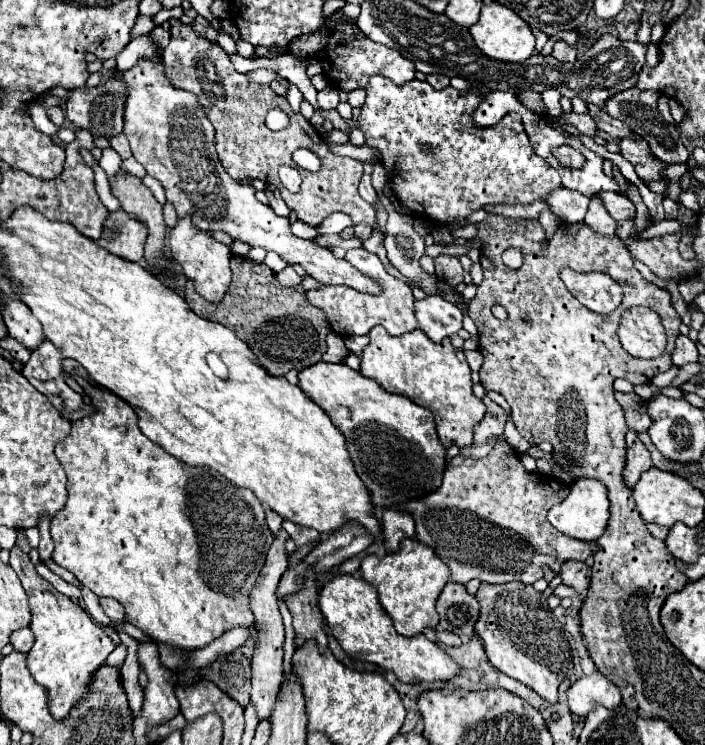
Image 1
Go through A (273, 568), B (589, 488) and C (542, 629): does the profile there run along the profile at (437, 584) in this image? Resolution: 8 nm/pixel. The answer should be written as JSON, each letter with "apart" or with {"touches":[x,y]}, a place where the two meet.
{"A":"apart","B":"apart","C":"apart"}

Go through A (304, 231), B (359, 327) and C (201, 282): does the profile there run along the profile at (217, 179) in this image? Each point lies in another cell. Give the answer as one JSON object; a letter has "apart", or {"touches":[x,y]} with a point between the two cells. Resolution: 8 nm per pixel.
{"A":{"touches":[297,236]},"B":{"touches":[364,274]},"C":{"touches":[195,224]}}

